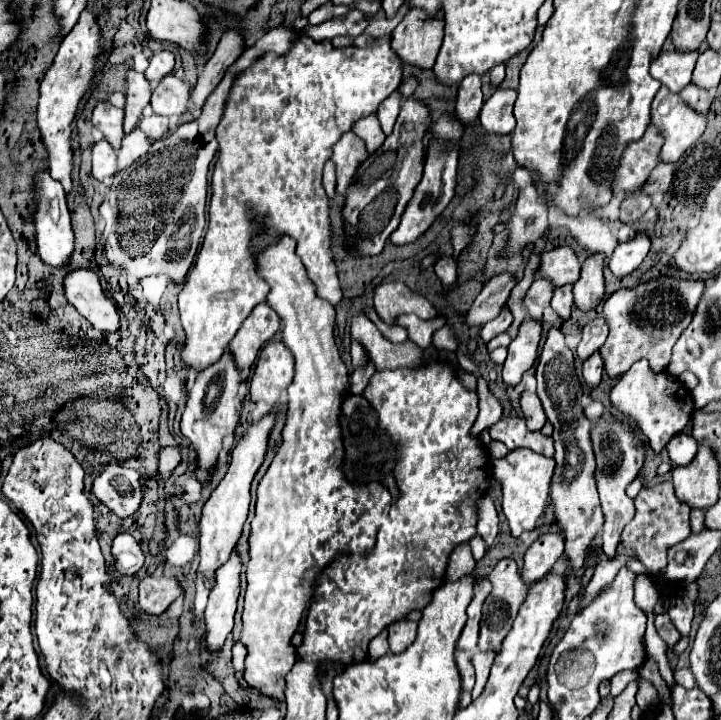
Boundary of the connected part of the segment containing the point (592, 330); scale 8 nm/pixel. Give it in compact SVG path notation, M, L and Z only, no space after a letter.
M602 317L590 321L588 325L582 327L582 341L576 349L576 355L580 361L586 361L594 351L598 351L602 347L602 343L606 341L606 321L602 321Z

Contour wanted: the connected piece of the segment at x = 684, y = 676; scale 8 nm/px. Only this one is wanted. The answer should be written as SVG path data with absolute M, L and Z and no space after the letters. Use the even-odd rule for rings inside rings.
M678 669L674 671L674 681L678 685L682 685L684 689L692 689L696 683L694 683L694 675L690 673L690 669Z

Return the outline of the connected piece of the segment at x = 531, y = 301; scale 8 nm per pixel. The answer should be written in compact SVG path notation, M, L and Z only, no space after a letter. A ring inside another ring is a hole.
M534 279L534 283L530 285L530 289L526 291L522 305L526 307L526 311L530 313L530 317L536 320L542 320L542 311L550 305L550 297L552 297L554 287L550 285L550 281L540 281Z

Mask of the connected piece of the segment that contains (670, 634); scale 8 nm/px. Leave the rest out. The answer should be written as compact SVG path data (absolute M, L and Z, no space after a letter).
M658 613L658 615L654 615L654 625L656 625L658 635L668 643L668 647L672 647L672 645L680 639L680 633L678 633L678 629L672 625L668 613Z

